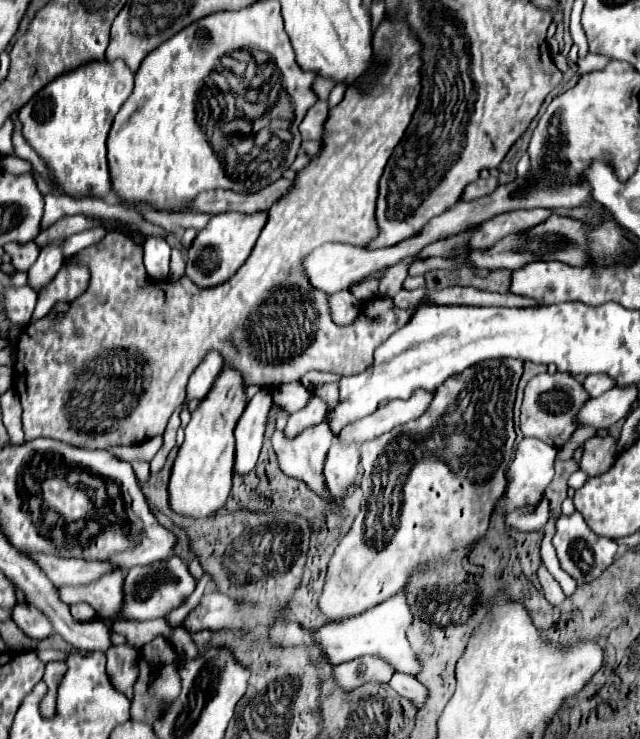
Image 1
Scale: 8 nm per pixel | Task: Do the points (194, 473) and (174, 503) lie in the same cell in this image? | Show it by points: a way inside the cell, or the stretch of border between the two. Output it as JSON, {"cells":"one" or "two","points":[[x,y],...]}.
{"cells":"one","points":[[187,491]]}

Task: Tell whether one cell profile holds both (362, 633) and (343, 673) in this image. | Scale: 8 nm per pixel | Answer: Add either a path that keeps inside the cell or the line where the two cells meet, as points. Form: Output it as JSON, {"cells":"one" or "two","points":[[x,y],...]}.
{"cells":"two","points":[[333,665],[348,662],[355,658],[362,658],[363,656],[378,656],[392,664],[394,671]]}

